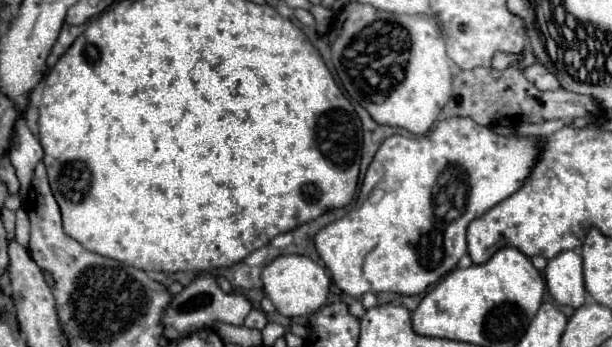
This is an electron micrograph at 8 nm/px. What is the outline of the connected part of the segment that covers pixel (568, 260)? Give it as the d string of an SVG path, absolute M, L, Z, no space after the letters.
M564 250L548 260L544 270L548 292L558 304L580 308L584 304L582 256L576 250Z

